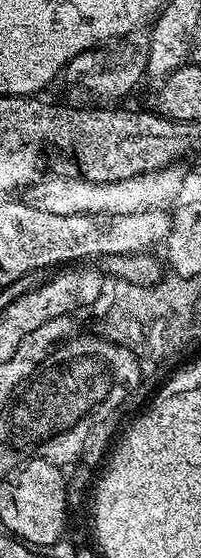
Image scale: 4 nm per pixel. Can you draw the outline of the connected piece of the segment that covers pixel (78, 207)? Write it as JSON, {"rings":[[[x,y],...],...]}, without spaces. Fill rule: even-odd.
{"rings":[[[167,166],[154,172],[140,173],[139,176],[123,180],[109,180],[99,183],[83,180],[77,175],[50,176],[25,189],[25,203],[33,208],[48,210],[48,214],[84,214],[85,212],[112,212],[126,214],[153,208],[166,208],[169,200],[177,201],[182,192],[182,176],[174,166]]]}

